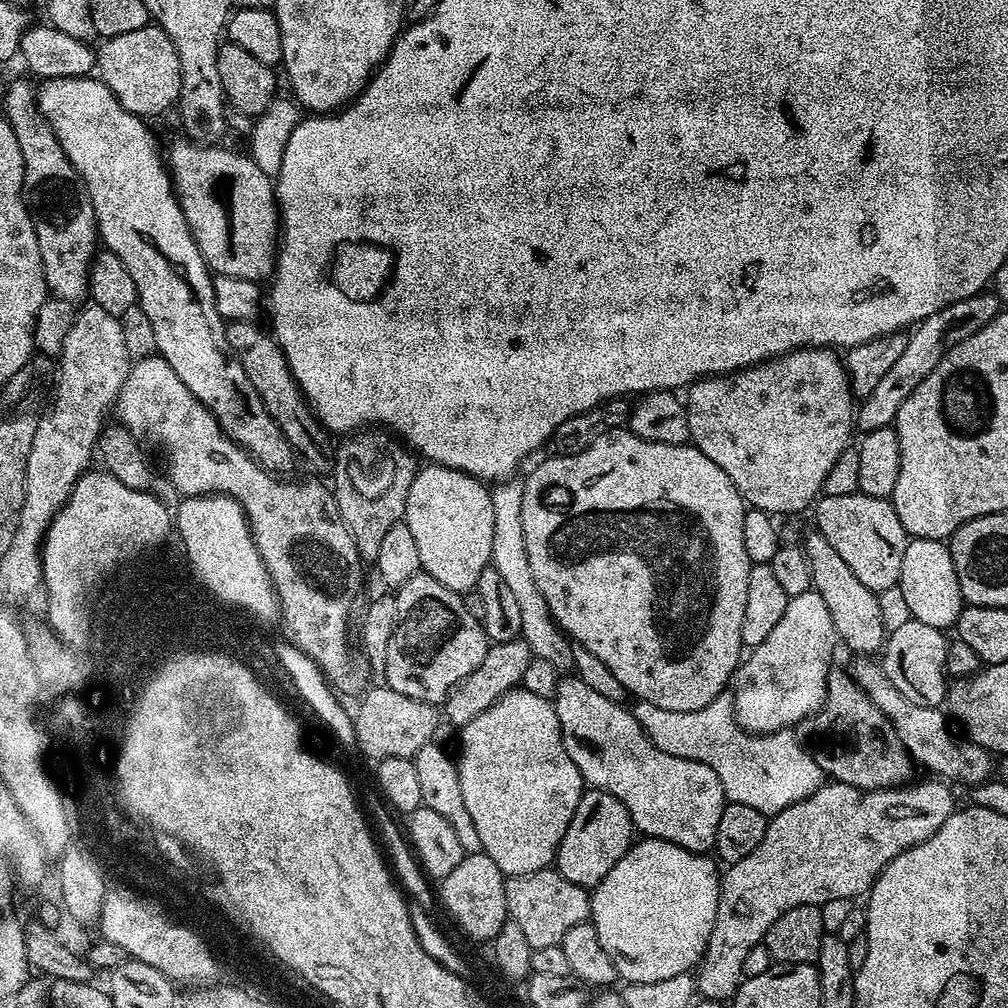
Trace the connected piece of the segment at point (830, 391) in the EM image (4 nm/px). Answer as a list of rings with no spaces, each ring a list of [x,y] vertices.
[[[798,348],[789,352],[787,356],[778,356],[774,360],[765,360],[763,364],[753,364],[750,368],[742,368],[739,372],[730,372],[726,376],[706,376],[687,385],[686,407],[688,409],[688,425],[690,426],[690,440],[695,444],[710,462],[722,466],[726,474],[730,474],[730,482],[743,496],[745,505],[757,508],[777,517],[788,516],[791,512],[800,512],[804,507],[811,505],[821,495],[824,479],[830,474],[830,466],[838,462],[838,454],[849,447],[848,440],[854,433],[854,397],[852,386],[848,383],[848,370],[843,359],[840,360],[831,348]]]

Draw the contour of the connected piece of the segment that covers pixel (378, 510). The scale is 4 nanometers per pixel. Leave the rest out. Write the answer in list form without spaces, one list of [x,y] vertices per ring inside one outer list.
[[[360,430],[347,438],[341,439],[344,441],[341,444],[339,441],[334,452],[336,505],[346,530],[350,530],[350,538],[354,538],[354,546],[358,550],[360,559],[364,562],[375,562],[378,558],[378,550],[382,546],[382,537],[390,531],[390,526],[403,521],[404,511],[406,510],[406,496],[418,471],[417,457],[399,439],[386,435],[388,434],[382,430]]]

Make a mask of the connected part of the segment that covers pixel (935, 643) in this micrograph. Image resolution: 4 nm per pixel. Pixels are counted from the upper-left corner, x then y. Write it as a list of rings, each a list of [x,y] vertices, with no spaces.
[[[911,619],[887,633],[882,649],[882,663],[886,678],[894,682],[894,690],[902,698],[910,698],[917,706],[940,708],[945,703],[950,687],[947,673],[950,640],[945,629],[926,626],[926,622]]]

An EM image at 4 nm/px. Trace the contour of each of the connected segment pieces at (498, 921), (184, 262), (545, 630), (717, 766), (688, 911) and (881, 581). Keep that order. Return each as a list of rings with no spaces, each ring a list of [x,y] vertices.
[[[484,852],[465,854],[462,862],[458,862],[458,866],[454,866],[454,870],[450,870],[450,874],[439,881],[438,900],[444,903],[445,910],[456,919],[457,926],[466,935],[490,942],[496,937],[504,921],[509,919],[504,893],[505,879],[504,872],[498,870],[498,866],[494,866],[494,862]]]
[[[91,75],[45,80],[39,85],[38,99],[40,101],[40,109],[46,118],[46,122],[50,122],[50,126],[54,130],[58,142],[62,142],[62,150],[66,150],[68,160],[74,166],[74,170],[78,170],[78,174],[84,179],[84,184],[88,188],[90,202],[94,206],[94,214],[96,215],[98,236],[102,241],[103,247],[107,249],[107,251],[113,252],[122,262],[122,266],[130,274],[130,278],[134,278],[138,308],[139,311],[144,311],[144,316],[148,319],[148,328],[152,331],[153,342],[156,343],[155,351],[167,362],[170,366],[170,370],[174,370],[174,374],[178,374],[178,378],[182,378],[186,390],[190,390],[190,394],[194,394],[194,398],[198,398],[198,402],[202,402],[211,410],[214,414],[214,418],[220,423],[221,430],[224,431],[239,448],[246,449],[248,453],[256,459],[256,463],[259,464],[260,467],[265,468],[266,471],[273,474],[288,474],[284,472],[294,471],[296,468],[296,460],[298,461],[298,453],[293,441],[287,440],[282,434],[280,427],[274,422],[274,418],[270,418],[270,414],[266,410],[262,398],[258,398],[258,390],[254,390],[253,384],[250,383],[250,378],[246,378],[246,370],[242,370],[238,358],[232,355],[230,346],[226,342],[226,322],[218,314],[218,306],[214,302],[214,286],[212,285],[213,273],[210,271],[208,265],[205,264],[202,254],[198,250],[198,246],[192,237],[190,226],[184,217],[184,211],[180,209],[180,202],[177,193],[174,191],[174,185],[166,163],[166,156],[162,151],[162,144],[160,148],[159,142],[156,141],[155,134],[148,129],[149,121],[123,108],[118,102],[118,98],[114,98],[112,91],[104,85],[103,80],[93,78]]]
[[[509,478],[497,483],[491,489],[494,504],[494,538],[490,566],[498,570],[502,582],[510,586],[510,594],[518,601],[518,610],[522,613],[520,635],[530,646],[533,657],[537,661],[545,660],[554,671],[568,674],[573,671],[573,645],[569,637],[563,635],[559,625],[553,620],[546,606],[546,598],[538,590],[534,582],[534,574],[530,570],[530,558],[526,558],[526,534],[522,530],[522,494],[524,480]]]
[[[731,695],[716,696],[710,706],[689,712],[662,710],[662,706],[643,702],[633,703],[630,710],[658,750],[710,766],[718,774],[718,782],[722,782],[727,803],[754,806],[754,810],[771,818],[786,806],[802,802],[826,783],[824,771],[814,762],[811,751],[800,745],[793,729],[763,734],[744,731],[736,723]]]
[[[640,838],[628,849],[628,853],[617,862],[614,866],[614,870],[610,870],[610,874],[606,874],[606,878],[602,878],[602,882],[596,885],[590,896],[592,901],[590,923],[598,930],[598,942],[602,942],[604,949],[613,956],[612,961],[614,962],[614,970],[621,981],[630,984],[645,984],[646,982],[658,982],[666,978],[674,978],[683,972],[691,973],[693,969],[699,965],[700,961],[703,960],[704,951],[710,942],[710,934],[714,930],[714,918],[718,914],[721,878],[721,873],[718,871],[718,868],[716,872],[717,861],[715,859],[712,859],[713,861],[708,859],[712,858],[699,852],[686,850],[674,842]]]
[[[821,495],[815,501],[815,527],[824,535],[826,542],[838,550],[838,554],[846,561],[846,566],[854,570],[854,578],[862,582],[871,592],[877,594],[887,588],[897,587],[902,574],[902,557],[906,555],[909,535],[902,522],[898,522],[898,514],[894,510],[891,499],[870,498],[869,496],[826,496]]]

